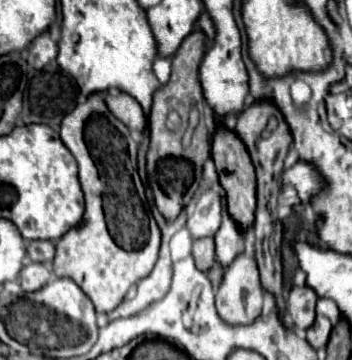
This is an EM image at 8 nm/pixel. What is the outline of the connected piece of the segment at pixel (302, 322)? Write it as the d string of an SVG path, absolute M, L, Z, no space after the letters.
M294 287L286 301L286 309L292 317L292 323L298 331L306 331L314 323L314 307L316 307L316 293L310 287Z

